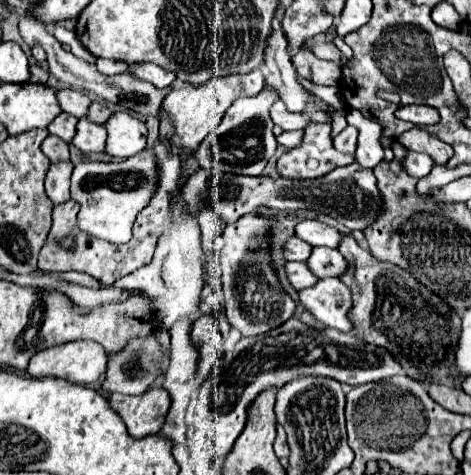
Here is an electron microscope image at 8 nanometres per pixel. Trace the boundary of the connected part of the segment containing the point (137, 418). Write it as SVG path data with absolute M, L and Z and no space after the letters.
M152 388L148 390L148 394L144 394L144 398L112 394L108 402L112 410L120 414L132 438L146 438L158 434L170 408L170 398L164 388Z

